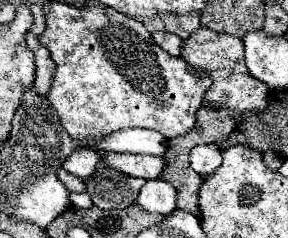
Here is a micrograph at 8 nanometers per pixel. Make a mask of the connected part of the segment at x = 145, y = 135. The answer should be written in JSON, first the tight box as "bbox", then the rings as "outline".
{"bbox":[97,128,165,156],"outline":[[[131,128],[131,130],[121,130],[113,132],[113,136],[103,136],[97,142],[99,150],[105,152],[129,152],[129,154],[155,154],[163,156],[165,154],[165,136],[157,130],[141,130],[141,128]]]}

